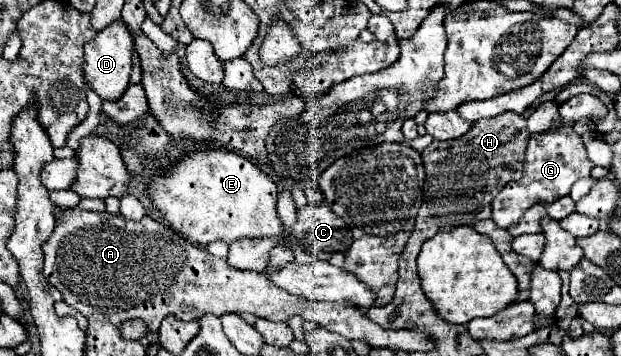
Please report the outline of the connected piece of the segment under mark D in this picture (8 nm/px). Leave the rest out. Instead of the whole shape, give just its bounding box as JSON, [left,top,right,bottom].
[85,18,135,100]

